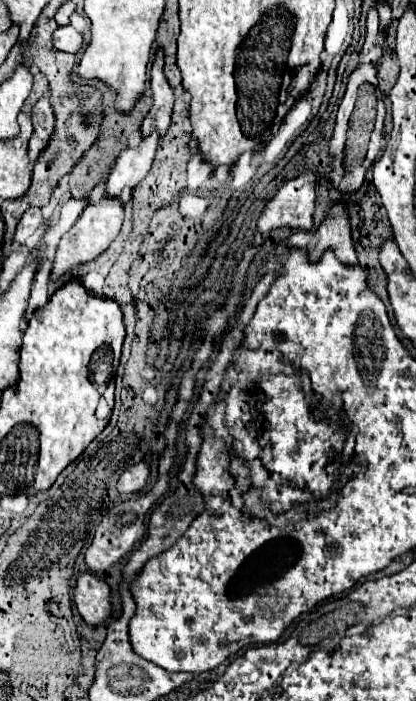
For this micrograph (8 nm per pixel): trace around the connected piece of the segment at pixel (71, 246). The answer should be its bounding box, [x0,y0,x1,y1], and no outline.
[52,195,124,279]

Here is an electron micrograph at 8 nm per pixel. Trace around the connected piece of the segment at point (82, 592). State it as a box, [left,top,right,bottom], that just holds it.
[74,573,112,627]

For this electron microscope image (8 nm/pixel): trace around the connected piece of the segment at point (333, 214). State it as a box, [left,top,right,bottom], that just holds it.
[286,205,358,265]

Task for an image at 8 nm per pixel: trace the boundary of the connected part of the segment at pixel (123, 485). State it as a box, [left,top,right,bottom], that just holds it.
[118,463,150,495]

